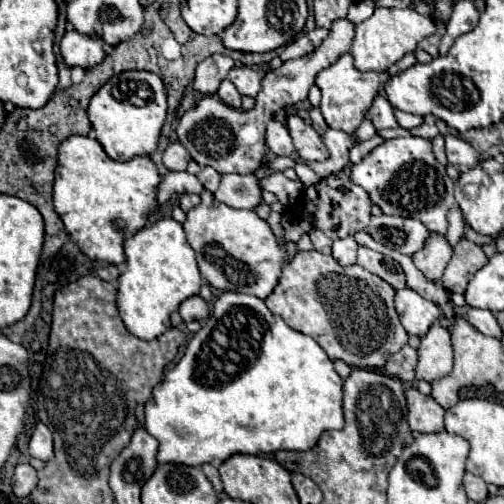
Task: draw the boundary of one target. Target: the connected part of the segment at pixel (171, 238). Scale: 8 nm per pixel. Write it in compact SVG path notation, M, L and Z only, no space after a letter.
M161 219L149 227L137 231L131 239L125 241L125 269L119 277L117 307L125 327L139 339L151 341L165 333L171 323L169 315L177 311L181 301L199 293L203 283L195 251L187 243L183 225L175 219Z

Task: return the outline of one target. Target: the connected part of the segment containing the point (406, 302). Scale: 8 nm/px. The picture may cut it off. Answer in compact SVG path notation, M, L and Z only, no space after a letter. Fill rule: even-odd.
M409 287L397 291L395 309L407 335L417 335L417 337L423 337L429 331L431 323L439 317L439 307L433 301L423 299Z

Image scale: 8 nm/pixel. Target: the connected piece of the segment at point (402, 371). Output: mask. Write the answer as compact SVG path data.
M405 345L401 351L391 355L389 361L385 363L385 371L401 381L413 381L415 367L417 367L417 351L411 349L409 345Z

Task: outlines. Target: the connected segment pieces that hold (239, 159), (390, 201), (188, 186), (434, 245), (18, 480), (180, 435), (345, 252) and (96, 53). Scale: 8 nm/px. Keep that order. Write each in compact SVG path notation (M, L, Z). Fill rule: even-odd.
M337 19L331 27L329 37L323 41L323 45L313 51L311 55L305 55L301 59L291 59L285 61L279 69L269 71L263 77L263 89L255 97L255 107L251 111L241 111L241 109L231 109L225 105L217 95L207 95L203 97L193 109L189 109L179 125L177 125L177 137L189 151L189 155L201 165L211 165L217 169L221 175L225 173L253 173L255 169L261 167L263 155L265 155L265 125L273 117L275 109L283 109L287 105L297 105L307 99L307 93L315 81L315 75L335 63L343 53L351 49L353 43L353 23L347 19Z
M423 137L387 139L351 167L351 181L361 185L371 201L381 207L385 215L401 215L421 221L433 233L447 231L447 213L455 205L455 183L447 177L445 167L437 163L431 141Z
M173 171L161 179L159 191L157 191L157 202L159 206L162 206L171 199L173 193L179 193L179 195L197 193L199 195L201 191L203 191L203 185L195 175L191 175L187 171L181 171L181 173Z
M431 235L429 241L425 243L425 247L421 251L417 251L411 259L415 263L415 267L425 275L427 281L441 281L445 265L449 263L453 255L451 245L447 243L447 239L443 235Z
M19 463L13 475L13 493L17 497L29 497L37 485L37 471L29 463Z
M225 291L223 295L217 297L213 305L213 313L209 319L203 323L203 327L193 335L193 339L187 343L187 349L183 357L175 363L173 369L165 373L165 379L153 389L153 399L145 403L145 429L151 437L159 441L159 451L157 451L157 463L183 463L183 465L213 465L219 467L225 459L229 459L235 453L249 453L249 455L269 455L279 449L291 449L291 451L309 451L317 439L321 437L323 431L327 429L341 429L345 425L343 419L343 379L337 375L333 369L333 361L325 355L325 351L317 345L315 339L309 335L303 335L295 329L291 329L281 317L273 315L265 301L253 295L245 293L235 293L235 291Z
M345 237L345 239L337 239L335 243L333 243L333 257L335 257L335 261L339 263L339 265L353 265L355 263L355 259L357 259L357 243L355 243L355 239L353 237Z
M67 31L61 39L61 55L69 67L91 69L105 57L101 37L89 37L77 31Z

